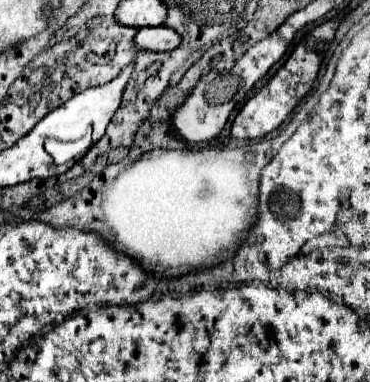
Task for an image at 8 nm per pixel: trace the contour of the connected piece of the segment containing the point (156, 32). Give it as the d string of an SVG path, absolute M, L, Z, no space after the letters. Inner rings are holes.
M165 25L141 27L135 37L135 45L147 51L171 51L179 47L179 43L181 43L181 35Z

